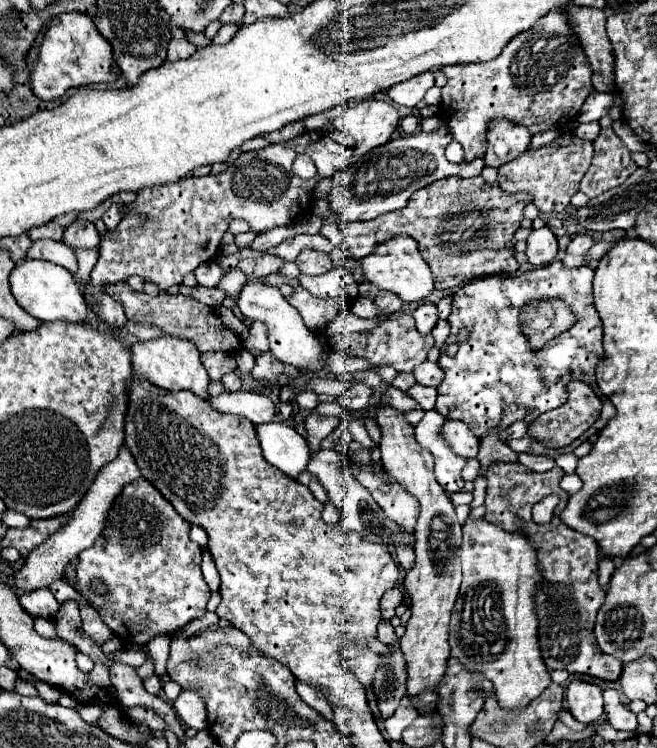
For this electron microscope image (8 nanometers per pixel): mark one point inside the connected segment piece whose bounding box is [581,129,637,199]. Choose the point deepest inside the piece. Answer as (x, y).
(612, 164)

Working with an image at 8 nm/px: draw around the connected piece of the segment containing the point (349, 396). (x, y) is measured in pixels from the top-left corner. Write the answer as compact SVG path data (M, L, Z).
M349 381L349 389L345 395L337 397L337 403L345 410L359 411L369 405L371 387L365 381Z

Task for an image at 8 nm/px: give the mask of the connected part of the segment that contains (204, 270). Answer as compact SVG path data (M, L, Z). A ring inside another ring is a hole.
M209 261L209 263L203 263L195 269L195 277L197 277L199 285L215 287L225 277L225 271L221 269L221 265L217 261Z

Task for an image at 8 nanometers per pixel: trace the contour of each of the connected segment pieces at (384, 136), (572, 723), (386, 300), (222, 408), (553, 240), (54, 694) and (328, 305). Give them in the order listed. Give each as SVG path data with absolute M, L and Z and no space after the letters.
M377 99L359 101L353 107L345 107L345 113L333 121L335 129L349 133L355 143L355 155L365 155L369 149L379 147L391 139L391 133L399 125L399 111Z
M561 709L561 711L559 711L559 721L561 721L561 723L565 723L567 727L571 727L573 731L583 731L583 729L585 729L585 725L583 725L583 723L579 723L577 719L573 719L573 717L571 717L571 713L569 713L567 709Z
M387 291L377 293L375 303L377 303L383 311L387 311L387 313L391 313L391 311L399 311L401 305L403 305L403 301L399 301L399 297L395 297L395 293L387 293Z
M235 391L235 393L221 393L217 397L207 397L209 405L219 413L235 413L247 417L251 423L261 425L269 423L275 417L275 405L269 397L249 391Z
M549 227L533 229L527 239L527 257L531 265L547 265L557 255L557 237Z
M37 683L35 687L37 687L37 691L39 691L39 695L41 695L43 701L47 701L47 703L57 703L57 699L59 699L59 695L61 695L57 687L47 685L47 683Z
M303 287L295 289L295 293L289 297L289 303L299 311L307 329L315 331L315 335L321 335L321 327L349 307L349 299L345 295L337 299L319 299Z

